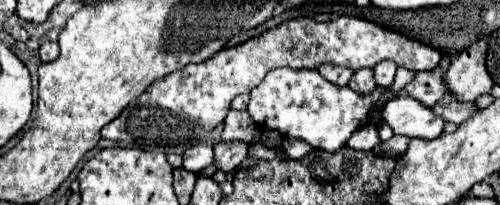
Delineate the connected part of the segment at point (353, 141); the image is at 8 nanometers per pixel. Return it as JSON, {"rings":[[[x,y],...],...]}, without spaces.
{"rings":[[[369,124],[369,126],[363,126],[359,128],[357,132],[353,132],[353,136],[349,138],[349,146],[355,148],[355,150],[373,150],[375,146],[379,146],[379,128]]]}

